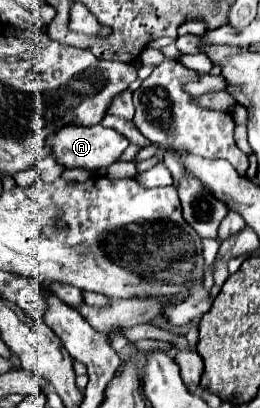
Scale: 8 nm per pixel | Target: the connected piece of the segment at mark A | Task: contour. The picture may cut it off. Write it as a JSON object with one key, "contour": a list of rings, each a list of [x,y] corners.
{"contour":[[[67,124],[67,126],[61,126],[53,136],[49,136],[49,140],[45,140],[45,146],[51,148],[51,154],[57,158],[61,166],[65,166],[65,170],[81,168],[81,170],[97,172],[117,162],[125,152],[125,148],[129,146],[129,140],[111,128],[103,128],[101,124],[97,126]]]}

